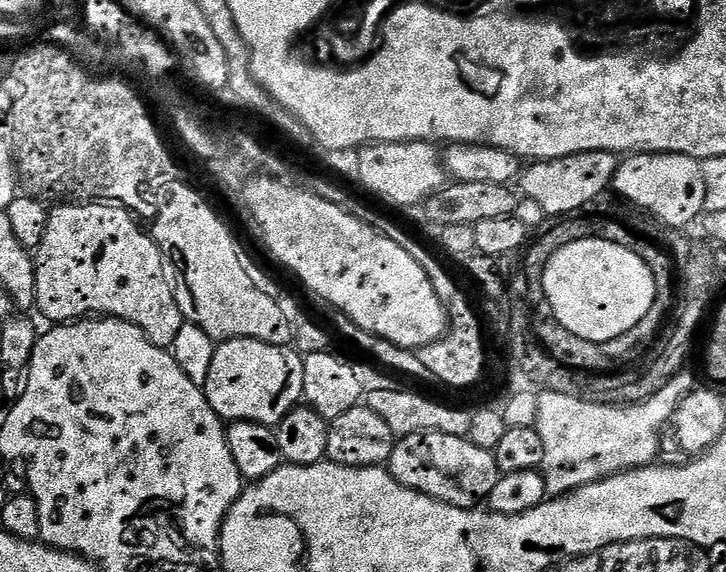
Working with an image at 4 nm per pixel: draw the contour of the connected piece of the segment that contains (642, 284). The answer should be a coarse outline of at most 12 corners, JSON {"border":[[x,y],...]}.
{"border":[[575,240],[543,265],[556,320],[595,344],[656,307],[626,246]]}

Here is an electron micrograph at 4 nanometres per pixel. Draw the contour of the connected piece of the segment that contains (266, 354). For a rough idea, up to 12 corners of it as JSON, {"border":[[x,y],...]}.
{"border":[[217,343],[202,387],[221,420],[275,426],[304,400],[304,356]]}

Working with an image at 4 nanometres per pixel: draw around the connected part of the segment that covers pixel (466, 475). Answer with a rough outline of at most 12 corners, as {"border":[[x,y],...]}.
{"border":[[415,432],[386,467],[402,486],[460,508],[487,501],[495,452]]}

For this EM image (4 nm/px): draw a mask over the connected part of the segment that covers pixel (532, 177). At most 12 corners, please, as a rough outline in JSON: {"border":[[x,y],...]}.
{"border":[[615,152],[538,160],[519,191],[568,218],[613,187]]}

